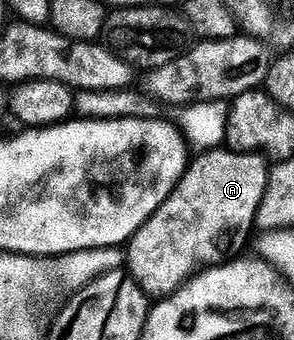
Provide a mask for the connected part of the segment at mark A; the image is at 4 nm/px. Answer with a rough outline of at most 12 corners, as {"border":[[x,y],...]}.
{"border":[[206,150],[125,249],[151,298],[241,257],[269,184]]}

